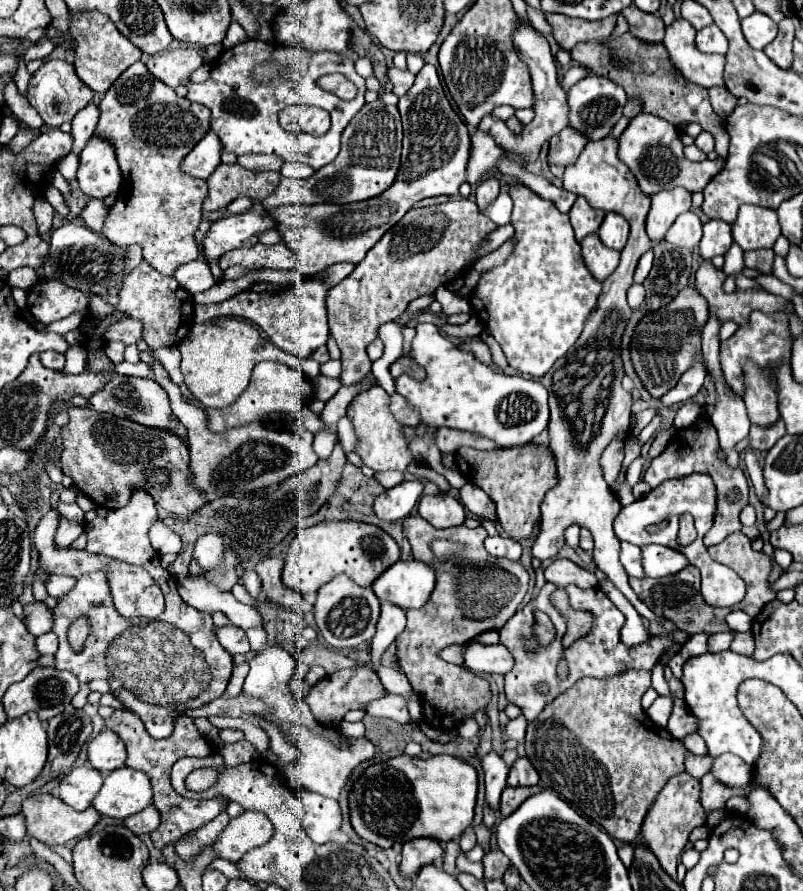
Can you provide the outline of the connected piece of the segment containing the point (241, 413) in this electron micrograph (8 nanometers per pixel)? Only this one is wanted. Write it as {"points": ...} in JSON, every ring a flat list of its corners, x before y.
{"points":[[261,361,255,365,249,389,245,389,239,401,235,401,231,407,225,409,205,409,207,427,213,433,223,433,231,427,243,427,253,421,261,421,263,415,267,413,297,413,301,411,303,405,307,405,311,397,313,397,313,385,303,371,273,361]]}

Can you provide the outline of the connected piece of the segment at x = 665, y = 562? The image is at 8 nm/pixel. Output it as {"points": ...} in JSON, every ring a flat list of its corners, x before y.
{"points":[[645,545,641,551,643,551,643,569,649,577,667,577,679,573,689,565,683,553,663,545]]}

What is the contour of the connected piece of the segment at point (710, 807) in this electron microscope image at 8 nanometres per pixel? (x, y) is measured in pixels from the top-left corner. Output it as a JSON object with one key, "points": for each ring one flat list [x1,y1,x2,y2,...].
{"points":[[711,773,703,775,701,779,701,807,705,811,705,815,709,815,715,809,725,809,727,799,735,797,735,795,749,795,749,789,727,789,725,785,719,785]]}

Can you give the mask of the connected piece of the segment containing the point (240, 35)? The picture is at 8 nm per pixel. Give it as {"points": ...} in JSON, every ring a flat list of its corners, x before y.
{"points":[[233,21,233,23,229,25,229,29,227,29,227,37,223,39,223,49,235,47,235,45,239,45,239,43,247,41,247,39,249,39,249,37,247,37,245,29,243,29,237,21]]}

